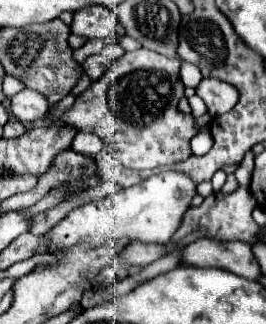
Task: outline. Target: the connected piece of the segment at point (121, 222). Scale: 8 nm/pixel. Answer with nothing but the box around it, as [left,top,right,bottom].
[46,170,196,254]

